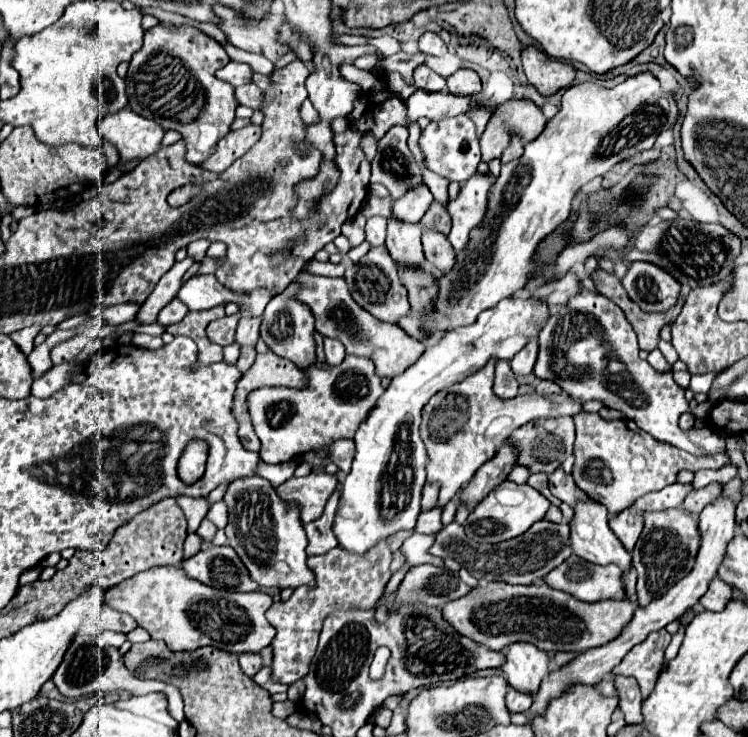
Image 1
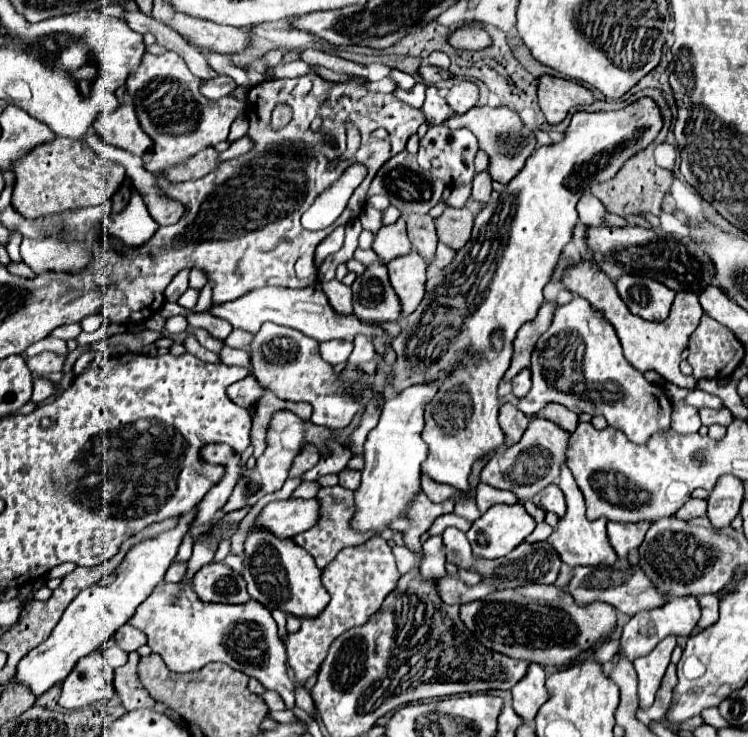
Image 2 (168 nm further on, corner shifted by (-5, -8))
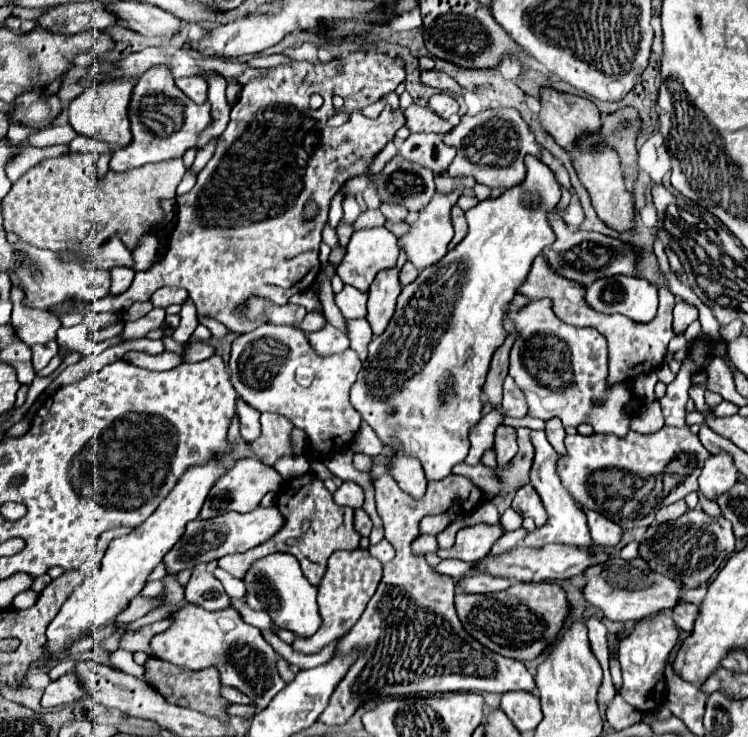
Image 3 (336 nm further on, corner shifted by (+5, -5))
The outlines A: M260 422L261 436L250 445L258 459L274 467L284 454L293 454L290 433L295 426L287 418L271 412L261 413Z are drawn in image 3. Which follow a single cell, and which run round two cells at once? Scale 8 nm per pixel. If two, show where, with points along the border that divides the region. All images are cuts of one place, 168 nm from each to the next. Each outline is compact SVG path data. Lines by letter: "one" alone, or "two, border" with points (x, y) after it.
A: one

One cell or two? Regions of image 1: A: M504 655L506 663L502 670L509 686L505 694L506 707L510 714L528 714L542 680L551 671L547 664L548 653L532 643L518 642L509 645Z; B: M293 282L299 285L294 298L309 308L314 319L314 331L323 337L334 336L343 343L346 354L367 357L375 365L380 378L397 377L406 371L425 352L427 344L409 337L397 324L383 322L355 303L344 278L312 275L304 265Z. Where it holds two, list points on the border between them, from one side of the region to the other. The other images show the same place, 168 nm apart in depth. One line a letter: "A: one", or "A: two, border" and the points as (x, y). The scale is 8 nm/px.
A: two, border (509, 687), (521, 691), (533, 696)
B: one

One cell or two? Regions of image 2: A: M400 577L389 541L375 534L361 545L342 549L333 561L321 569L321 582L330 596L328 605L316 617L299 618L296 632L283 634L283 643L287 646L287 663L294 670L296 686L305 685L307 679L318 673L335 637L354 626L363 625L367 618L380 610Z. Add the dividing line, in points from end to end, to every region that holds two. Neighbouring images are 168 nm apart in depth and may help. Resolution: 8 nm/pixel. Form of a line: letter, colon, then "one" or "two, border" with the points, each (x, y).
A: one

